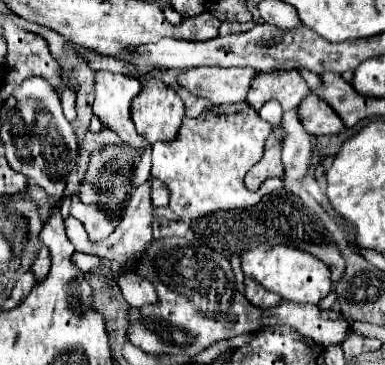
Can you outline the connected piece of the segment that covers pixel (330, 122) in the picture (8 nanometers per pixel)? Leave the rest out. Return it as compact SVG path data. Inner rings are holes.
M308 94L298 106L296 106L298 118L308 134L320 136L320 134L338 134L344 124L340 116L316 94Z

